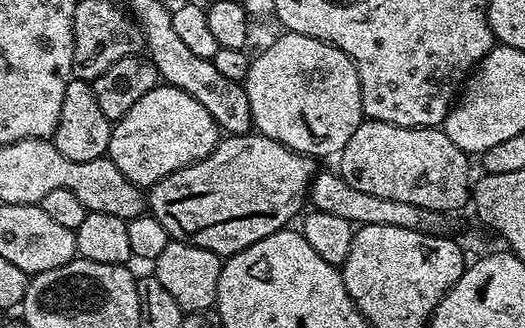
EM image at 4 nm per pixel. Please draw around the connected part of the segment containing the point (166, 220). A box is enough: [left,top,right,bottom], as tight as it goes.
[147,131,319,259]

